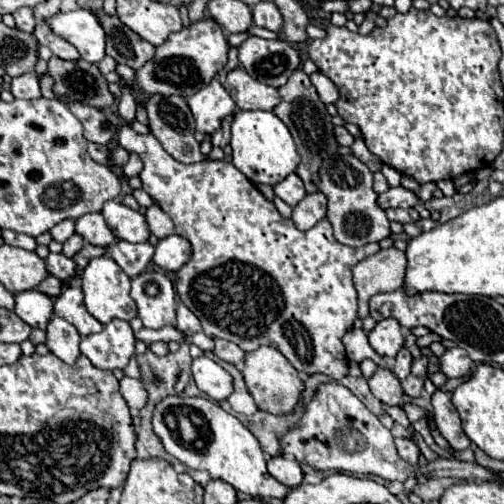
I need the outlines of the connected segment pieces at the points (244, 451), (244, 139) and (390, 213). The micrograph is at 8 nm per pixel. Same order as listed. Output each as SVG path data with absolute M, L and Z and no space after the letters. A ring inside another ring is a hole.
M179 395L167 397L155 407L153 429L155 429L157 437L161 439L163 447L167 449L167 453L171 453L175 459L179 459L189 469L203 469L211 475L211 479L223 479L229 485L233 485L237 491L243 491L251 497L277 497L277 499L287 497L289 487L283 487L275 477L269 475L263 449L259 447L259 441L255 439L255 435L251 431L247 431L247 427L243 427L243 423L235 415L227 413L219 403L203 399L203 397L195 397L195 399L179 397ZM173 407L191 407L205 417L211 435L205 441L199 439L201 447L197 443L185 443L177 431L171 431L167 427L165 417Z
M237 111L231 125L233 165L255 185L281 183L299 165L293 137L273 111Z
M387 209L387 217L391 221L399 221L399 223L411 223L419 219L419 213L415 209Z

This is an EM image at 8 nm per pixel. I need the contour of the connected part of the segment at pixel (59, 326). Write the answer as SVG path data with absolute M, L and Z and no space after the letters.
M53 317L47 325L47 347L51 353L55 353L63 363L71 365L79 359L81 351L79 351L79 331L75 331L75 327L71 323L67 323L65 319Z

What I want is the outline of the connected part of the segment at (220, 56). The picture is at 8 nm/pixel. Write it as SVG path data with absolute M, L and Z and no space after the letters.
M207 17L203 21L191 23L189 27L171 33L169 39L161 47L157 47L155 57L137 71L137 85L141 91L131 93L135 99L139 97L147 99L151 93L189 97L207 83L211 83L211 79L225 67L227 53L229 53L227 37L223 33L223 27L219 27L215 19Z

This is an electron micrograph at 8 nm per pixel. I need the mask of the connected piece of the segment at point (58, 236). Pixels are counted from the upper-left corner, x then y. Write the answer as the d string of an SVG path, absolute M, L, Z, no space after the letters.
M65 219L65 221L57 223L49 233L53 235L53 239L55 239L55 241L63 243L63 241L67 241L67 239L75 233L75 221L73 221L73 219Z

